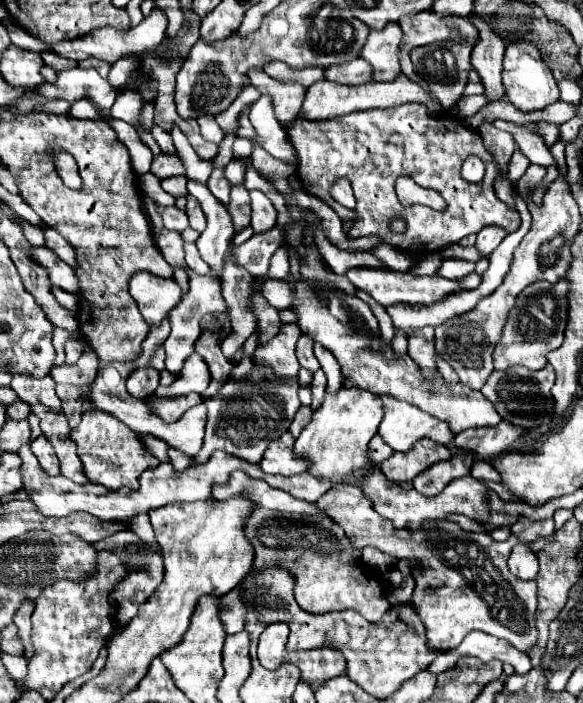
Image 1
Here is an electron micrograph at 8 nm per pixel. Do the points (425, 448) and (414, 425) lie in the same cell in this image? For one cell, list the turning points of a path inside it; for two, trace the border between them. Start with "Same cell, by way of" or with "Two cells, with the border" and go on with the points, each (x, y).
Two cells, with the border (395, 452), (406, 452), (411, 449), (414, 441), (419, 441), (423, 438), (430, 438), (439, 444), (450, 446)

